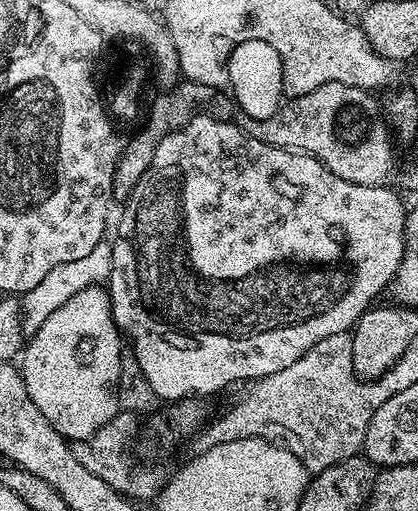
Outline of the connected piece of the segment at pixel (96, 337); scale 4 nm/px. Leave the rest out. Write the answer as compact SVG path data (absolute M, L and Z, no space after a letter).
M101 285L83 289L71 301L63 301L35 334L28 336L19 356L27 393L39 413L66 441L90 439L117 415L123 394L121 343L123 347L123 336L111 313L109 292Z

